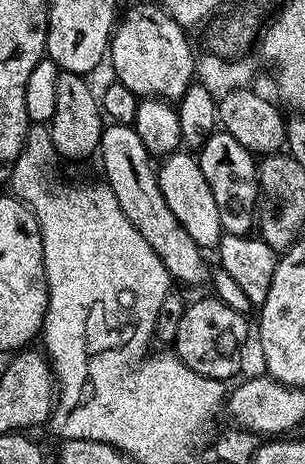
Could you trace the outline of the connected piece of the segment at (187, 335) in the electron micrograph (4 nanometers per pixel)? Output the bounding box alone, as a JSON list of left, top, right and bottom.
[175,296,248,381]

